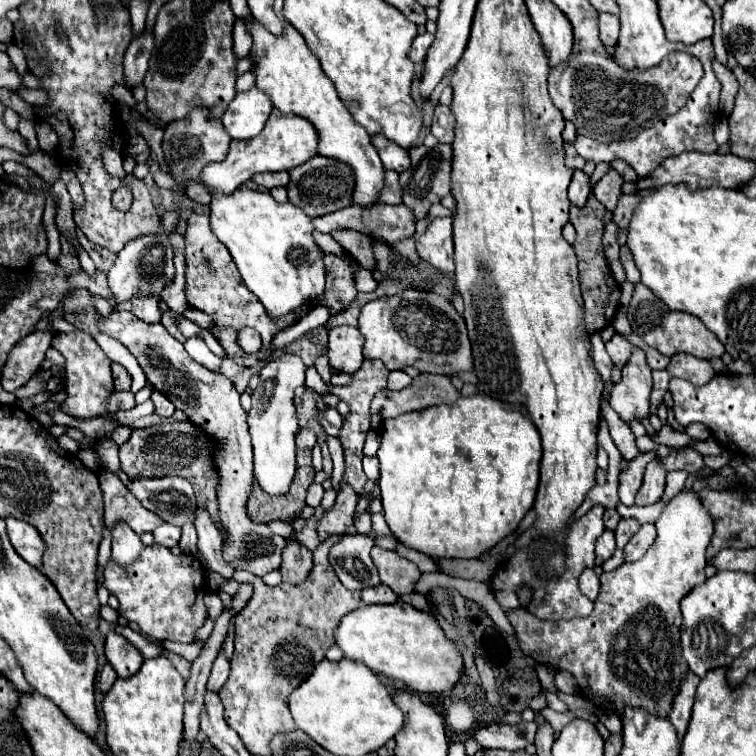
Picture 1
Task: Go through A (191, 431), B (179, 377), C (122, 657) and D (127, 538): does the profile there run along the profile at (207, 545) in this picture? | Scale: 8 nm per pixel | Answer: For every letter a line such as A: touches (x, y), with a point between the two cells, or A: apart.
A: touches (213, 522)
B: touches (225, 556)
C: apart
D: apart

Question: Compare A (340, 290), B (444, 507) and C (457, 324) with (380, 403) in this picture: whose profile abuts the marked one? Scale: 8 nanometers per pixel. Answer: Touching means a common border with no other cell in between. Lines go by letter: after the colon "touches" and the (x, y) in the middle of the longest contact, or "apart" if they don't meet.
A: apart
B: touches (422, 408)
C: touches (435, 373)

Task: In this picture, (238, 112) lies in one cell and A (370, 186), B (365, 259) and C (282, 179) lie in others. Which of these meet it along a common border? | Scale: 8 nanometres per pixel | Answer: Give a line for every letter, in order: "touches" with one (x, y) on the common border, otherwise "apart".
A: touches (267, 94)
B: apart
C: apart

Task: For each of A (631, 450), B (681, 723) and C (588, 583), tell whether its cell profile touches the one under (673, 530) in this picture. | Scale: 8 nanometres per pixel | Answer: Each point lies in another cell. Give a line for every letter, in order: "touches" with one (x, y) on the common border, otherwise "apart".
A: apart
B: touches (675, 693)
C: touches (599, 588)

